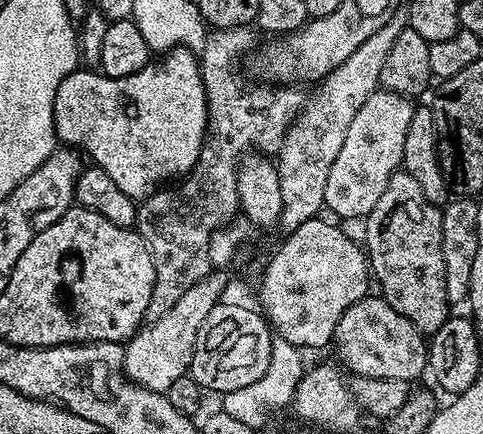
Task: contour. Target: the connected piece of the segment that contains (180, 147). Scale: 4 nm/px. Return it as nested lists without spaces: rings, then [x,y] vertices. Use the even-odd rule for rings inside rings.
[[[186,48],[168,50],[163,58],[147,63],[141,72],[124,78],[106,78],[91,68],[79,68],[57,88],[53,104],[55,137],[64,147],[82,152],[99,166],[125,192],[125,196],[142,200],[155,193],[170,178],[182,179],[199,162],[203,140],[207,137],[207,104],[199,71],[200,59]]]

